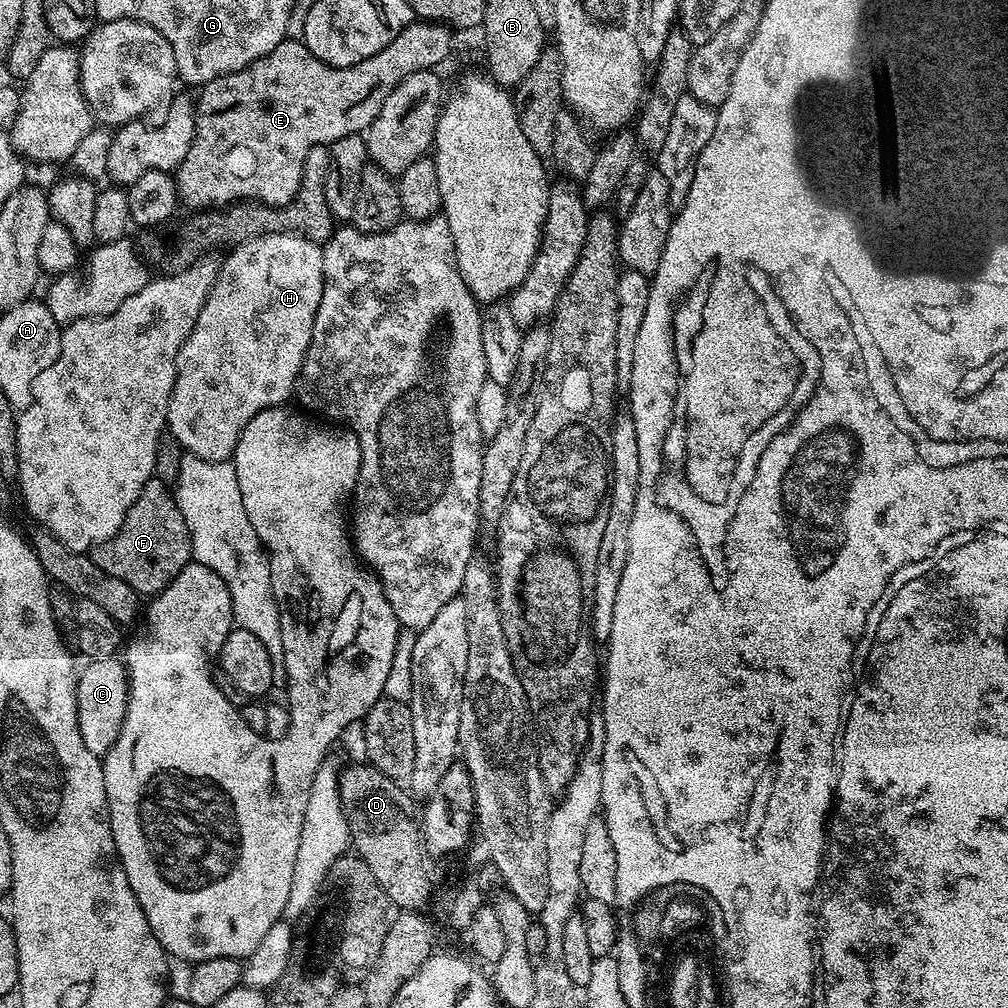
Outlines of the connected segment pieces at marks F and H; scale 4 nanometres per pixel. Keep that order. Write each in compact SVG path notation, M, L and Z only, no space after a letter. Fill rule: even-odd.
M158 479L148 480L146 486L142 486L138 502L130 506L118 534L97 544L90 555L102 570L122 579L141 597L151 598L161 592L192 560L192 536L176 504L173 489Z
M283 232L282 234L259 236L253 240L247 240L244 244L237 244L227 253L228 257L223 257L220 273L216 276L214 286L206 298L206 306L202 306L202 314L198 314L198 322L194 322L194 330L190 334L190 338L186 338L182 350L178 350L178 358L176 359L176 377L174 378L174 390L170 394L170 402L168 403L166 428L171 439L177 440L185 453L207 460L228 460L236 451L236 443L246 422L250 422L250 418L254 418L254 414L258 414L262 410L281 407L287 401L284 399L295 393L296 380L300 377L300 367L312 341L314 318L318 314L318 302L322 302L322 290L324 289L323 253L324 249L317 241Z

